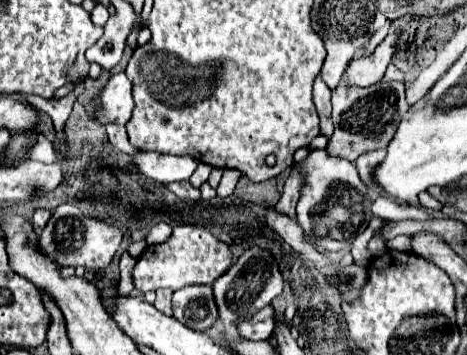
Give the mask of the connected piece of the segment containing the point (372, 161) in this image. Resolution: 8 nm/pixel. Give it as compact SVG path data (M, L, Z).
M371 151L371 153L367 153L367 155L361 155L361 157L355 161L355 165L357 165L359 175L361 175L361 179L365 181L365 185L369 185L373 191L389 197L389 195L373 181L373 171L375 171L375 167L385 159L385 155L387 155L387 151Z

